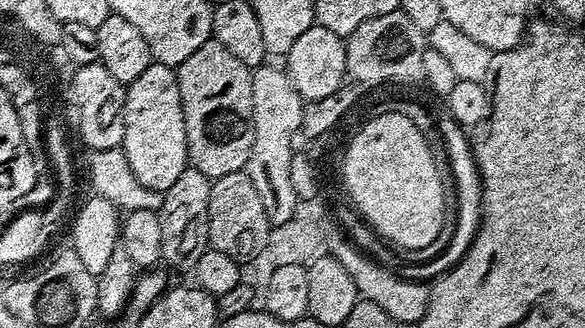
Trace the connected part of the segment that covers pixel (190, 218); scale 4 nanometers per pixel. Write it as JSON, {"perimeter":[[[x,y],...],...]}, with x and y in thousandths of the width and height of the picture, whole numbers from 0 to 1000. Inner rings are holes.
{"perimeter":[[[320,506],[304,546],[279,582],[277,622],[268,640],[275,680],[275,790],[297,817],[326,823],[345,768],[356,756],[357,573],[361,546],[337,515]]]}

